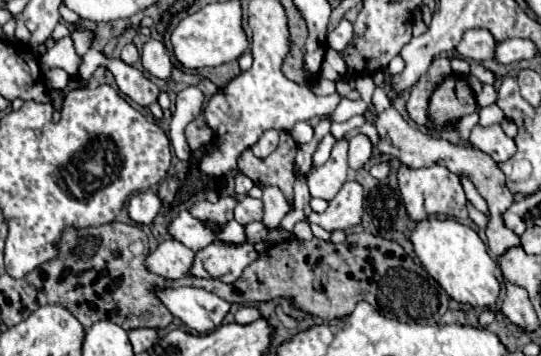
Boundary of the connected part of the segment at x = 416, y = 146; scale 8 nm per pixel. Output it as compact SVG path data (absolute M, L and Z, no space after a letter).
M389 107L385 109L377 121L375 121L375 127L377 127L377 133L379 133L379 141L373 145L373 153L371 157L395 157L399 159L405 167L429 167L433 163L439 163L439 165L445 165L449 171L453 171L455 175L459 177L467 177L475 189L479 191L479 195L487 201L489 205L489 213L491 213L491 221L485 229L487 233L487 241L489 241L489 249L495 257L503 255L507 249L511 247L517 247L519 245L519 237L511 231L511 229L505 229L503 227L503 221L501 221L501 213L511 207L515 195L511 195L511 191L507 191L507 183L503 179L503 171L499 171L499 165L483 151L479 151L477 147L467 147L467 145L453 145L449 143L447 139L443 137L437 137L437 135L431 135L429 131L423 133L419 131L417 127L411 127L395 107Z

